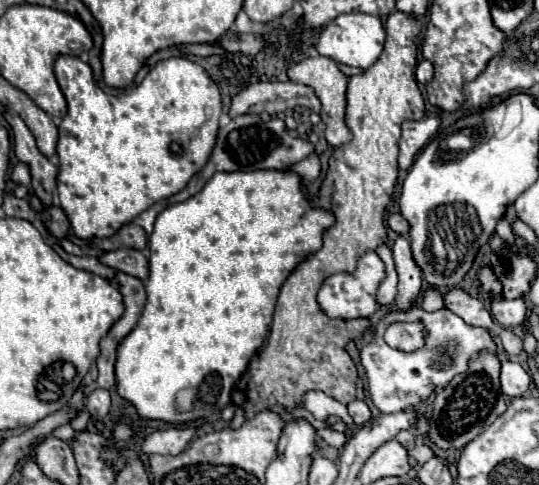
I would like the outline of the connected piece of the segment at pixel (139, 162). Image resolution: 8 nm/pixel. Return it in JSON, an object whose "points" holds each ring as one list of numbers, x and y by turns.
{"points":[[60,56,54,72,68,102,68,114,58,128,60,138,56,146,60,156,58,196,78,238,114,236,154,202,180,192,190,178,206,166,218,134,222,98,206,70,186,56,160,60,136,88,120,96,100,90,94,82,92,68,76,56]]}

